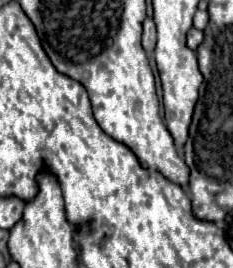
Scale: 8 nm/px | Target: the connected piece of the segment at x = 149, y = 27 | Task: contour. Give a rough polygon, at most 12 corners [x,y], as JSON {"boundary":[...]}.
{"boundary":[[153,18],[143,22],[143,48],[153,54],[155,22]]}

